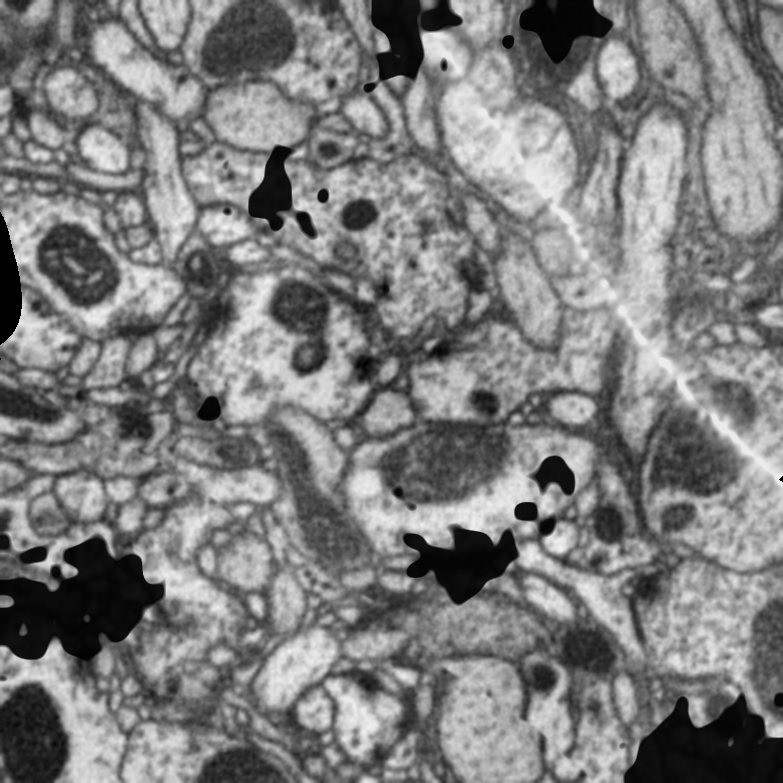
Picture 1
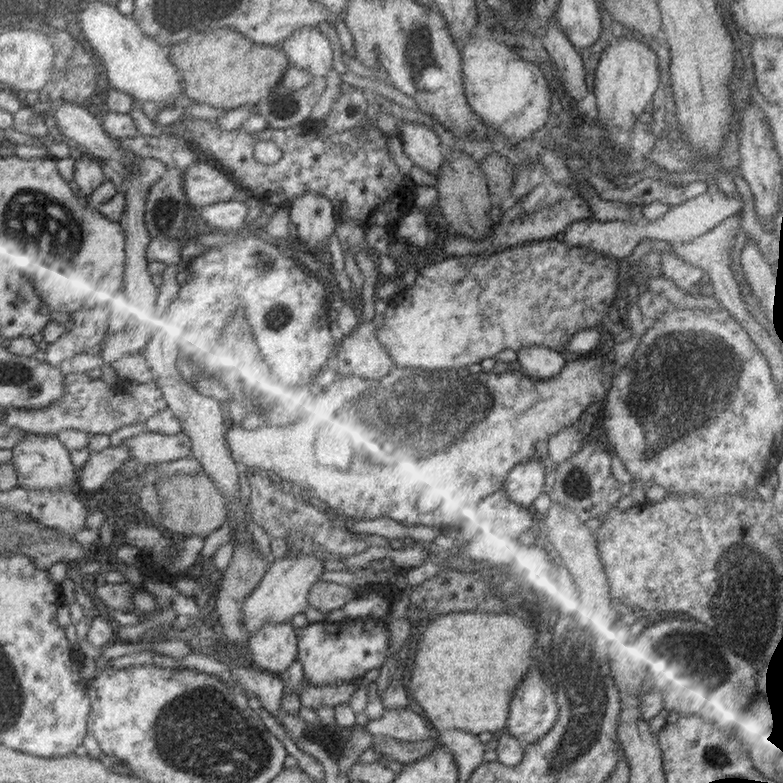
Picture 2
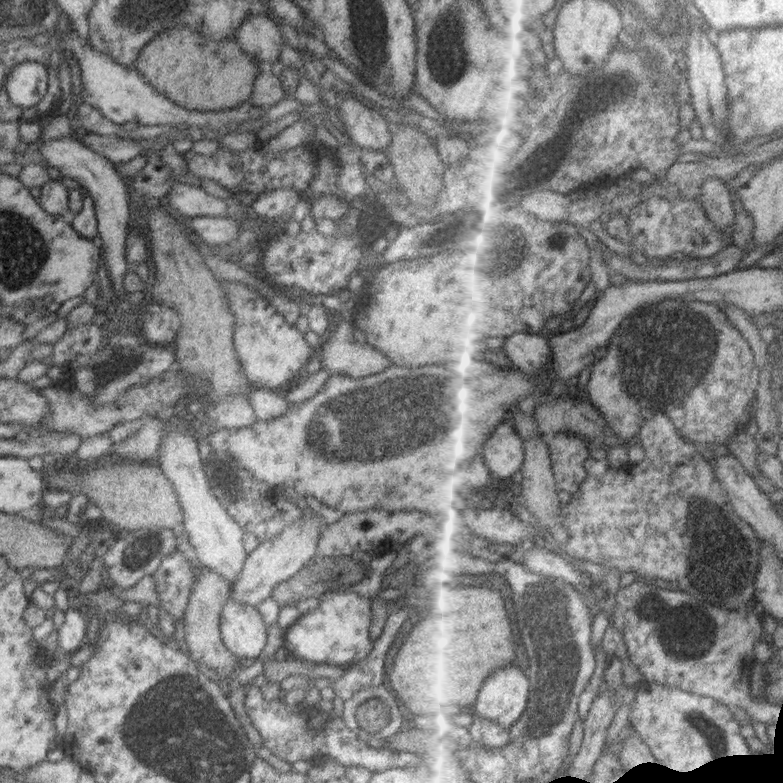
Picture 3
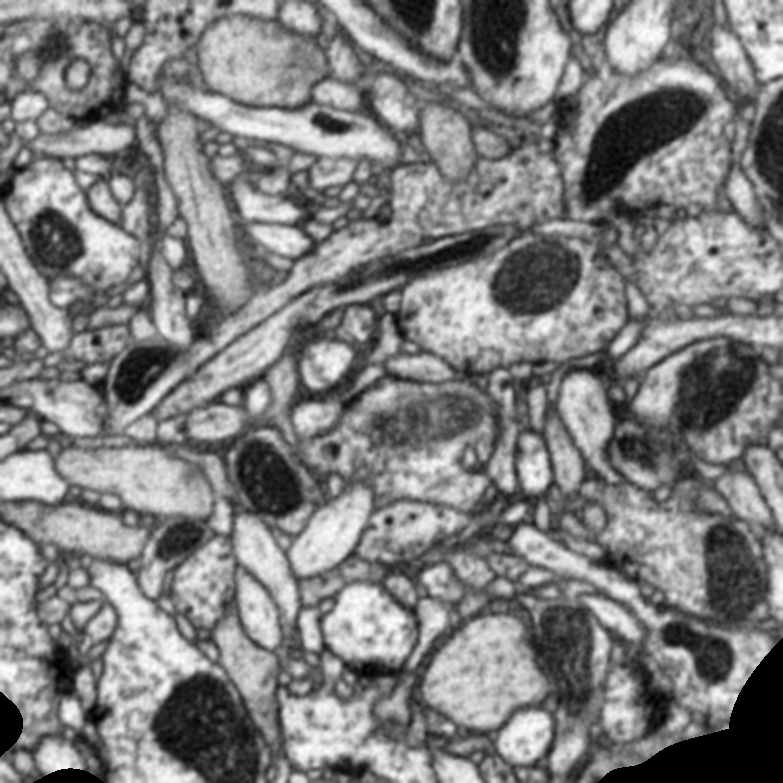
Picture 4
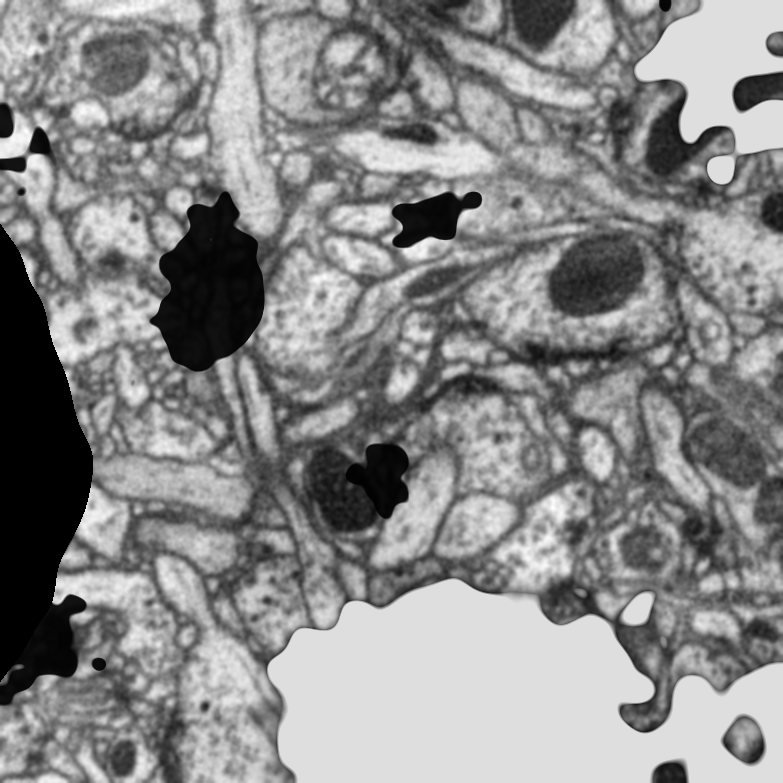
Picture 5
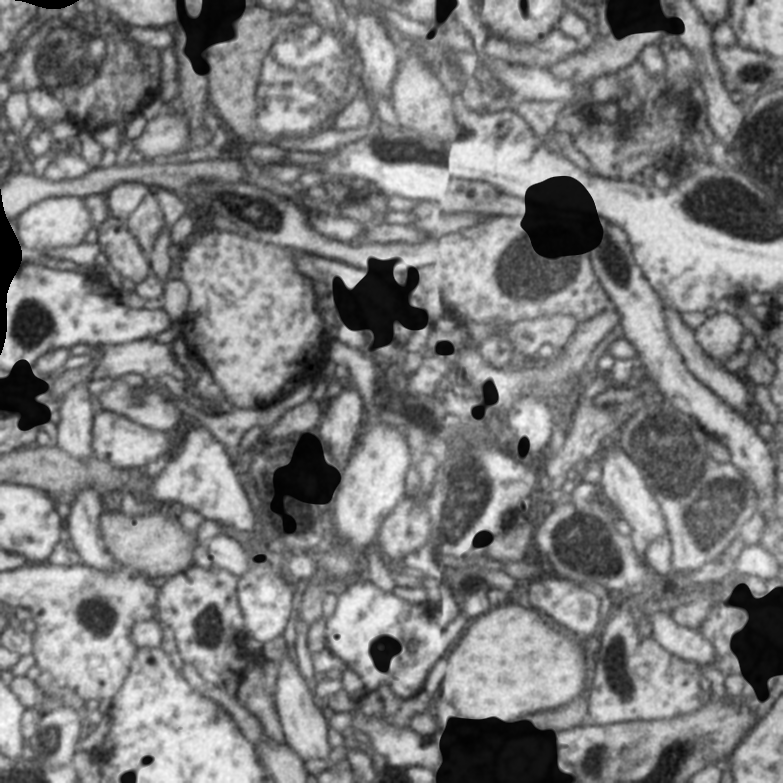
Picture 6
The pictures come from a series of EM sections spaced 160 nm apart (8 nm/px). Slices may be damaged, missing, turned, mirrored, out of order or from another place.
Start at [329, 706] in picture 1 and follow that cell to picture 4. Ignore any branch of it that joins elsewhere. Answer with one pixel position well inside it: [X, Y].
[259, 613]

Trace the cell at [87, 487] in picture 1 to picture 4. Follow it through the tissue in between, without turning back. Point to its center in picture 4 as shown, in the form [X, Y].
[31, 475]

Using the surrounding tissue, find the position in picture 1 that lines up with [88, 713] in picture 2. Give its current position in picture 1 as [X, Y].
[124, 759]

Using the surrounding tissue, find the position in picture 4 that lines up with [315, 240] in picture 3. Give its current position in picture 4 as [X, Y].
[357, 242]

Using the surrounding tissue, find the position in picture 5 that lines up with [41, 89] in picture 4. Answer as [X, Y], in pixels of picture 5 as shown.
[92, 106]

